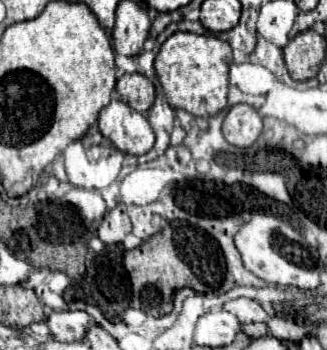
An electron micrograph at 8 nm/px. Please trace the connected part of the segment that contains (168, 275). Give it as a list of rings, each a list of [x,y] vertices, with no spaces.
[[[165,227],[157,235],[149,237],[143,245],[127,251],[123,255],[123,265],[129,271],[131,287],[133,287],[133,299],[131,307],[145,311],[147,315],[161,317],[167,315],[173,309],[173,297],[179,289],[191,287],[195,291],[203,291],[203,283],[193,275],[189,265],[179,257],[175,243],[173,243],[173,227]]]

